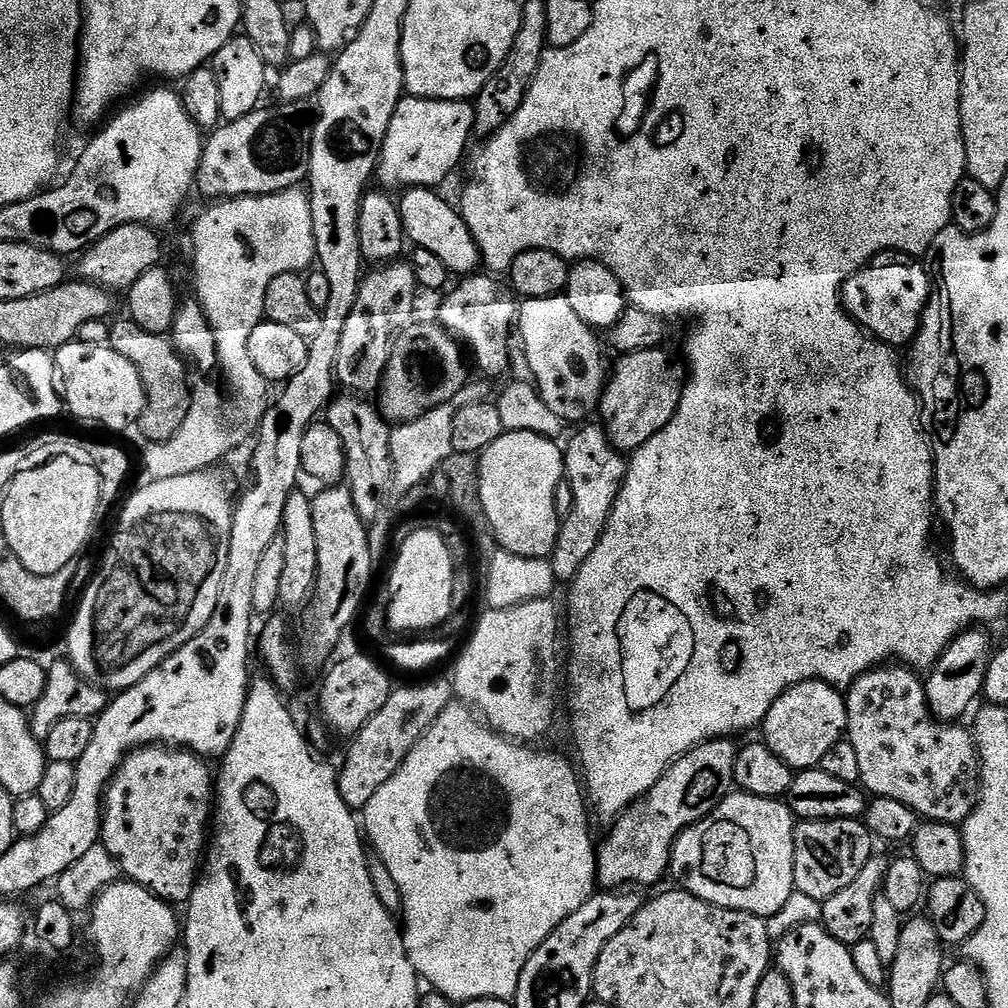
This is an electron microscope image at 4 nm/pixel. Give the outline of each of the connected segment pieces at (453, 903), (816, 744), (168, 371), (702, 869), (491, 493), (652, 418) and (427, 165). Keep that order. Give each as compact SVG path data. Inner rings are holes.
M453 702L446 710L442 710L440 717L417 742L414 750L410 750L406 762L402 762L394 778L384 783L378 789L378 794L374 794L374 798L370 798L370 802L366 802L362 809L363 835L371 851L383 862L386 870L390 870L390 875L398 885L398 894L402 894L402 935L410 966L414 966L417 977L425 985L432 984L433 993L446 997L456 1006L467 1006L471 1000L515 1001L518 978L522 978L522 970L526 962L530 962L534 950L546 942L550 929L562 926L562 922L566 922L574 910L582 907L598 888L597 849L588 833L588 808L584 805L584 792L580 789L580 780L575 770L562 757L552 752L535 752L532 746L513 747L516 749L512 752L512 768L508 768L508 747L509 741L481 722L471 707ZM515 812L520 812L521 820L508 820Z
M821 680L802 682L786 690L770 706L762 725L763 743L794 770L815 768L848 731L848 706L841 689Z
M123 318L110 327L108 344L122 354L122 358L130 358L134 366L138 366L138 374L144 383L144 409L138 421L138 429L145 436L148 444L164 444L182 426L188 417L190 403L190 387L188 388L188 368L183 356L176 351L176 345L167 335L159 336L142 330L130 318Z
M733 791L705 820L690 825L672 848L670 876L685 892L714 906L742 910L765 918L778 914L792 896L794 882L794 838L797 821L783 799L758 798L748 792Z
M505 432L504 435L500 436L488 447L484 453L479 457L480 462L480 501L484 507L484 513L488 519L488 527L491 535L496 535L496 540L503 551L509 552L510 554L518 554L522 558L534 558L535 560L542 560L551 557L554 546L556 545L556 539L560 533L560 525L562 518L556 513L555 510L555 490L558 489L558 484L565 479L564 475L564 452L556 445L555 439L539 436L533 432Z
M655 348L621 355L600 393L599 423L608 441L621 454L631 454L650 442L650 438L654 438L678 410L686 376L681 365L679 368L671 354L664 351L668 350Z
M405 95L394 110L394 118L390 118L390 130L386 130L386 138L382 142L378 180L388 190L400 188L435 189L456 167L468 148L468 139L473 139L476 127L476 109L466 100L427 100L421 96Z

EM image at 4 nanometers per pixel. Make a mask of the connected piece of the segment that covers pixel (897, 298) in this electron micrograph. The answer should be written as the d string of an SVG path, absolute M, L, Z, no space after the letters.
M881 252L844 283L842 303L845 312L868 335L877 338L887 337L888 328L900 332L911 324L912 327L919 325L934 291L929 269L920 263L917 257L910 256L907 252Z

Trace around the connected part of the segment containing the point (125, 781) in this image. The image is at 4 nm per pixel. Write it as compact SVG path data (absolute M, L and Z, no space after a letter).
M171 746L139 748L122 762L104 793L104 821L100 824L104 847L131 883L141 884L173 906L187 905L206 856L206 837L214 812L214 772L207 766L201 757L187 750Z

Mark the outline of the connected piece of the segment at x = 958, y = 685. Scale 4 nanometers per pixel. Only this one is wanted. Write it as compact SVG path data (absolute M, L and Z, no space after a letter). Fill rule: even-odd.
M969 630L960 633L952 645L941 654L938 662L932 665L924 680L928 695L928 709L941 722L960 722L967 714L968 707L984 691L984 679L988 663L994 651L994 644L988 641L984 630Z

